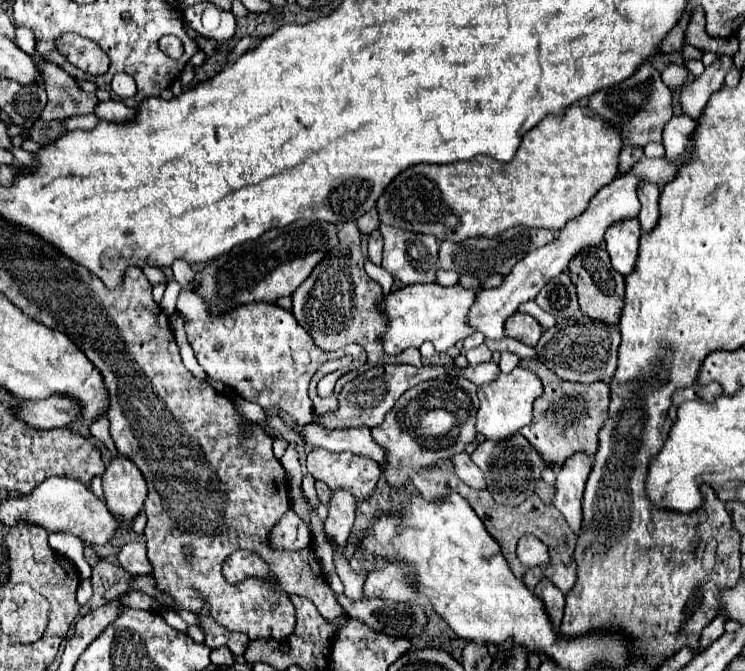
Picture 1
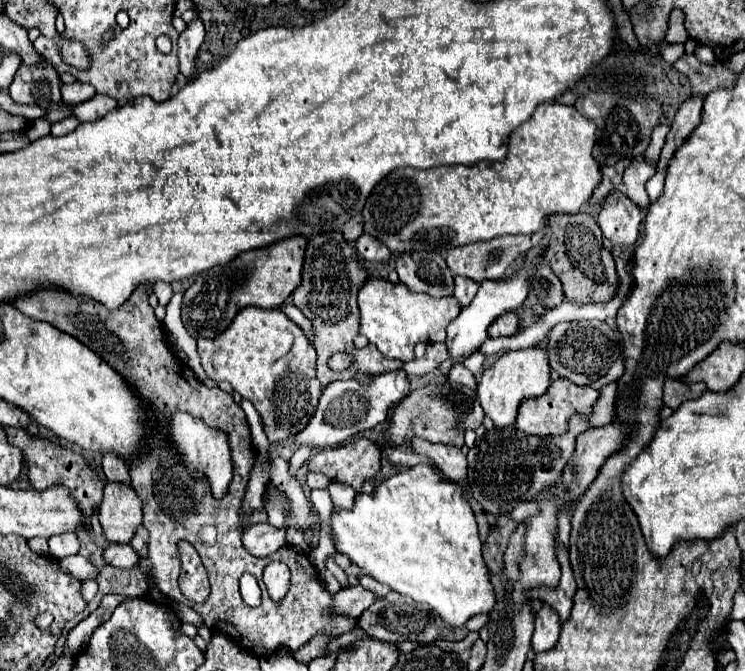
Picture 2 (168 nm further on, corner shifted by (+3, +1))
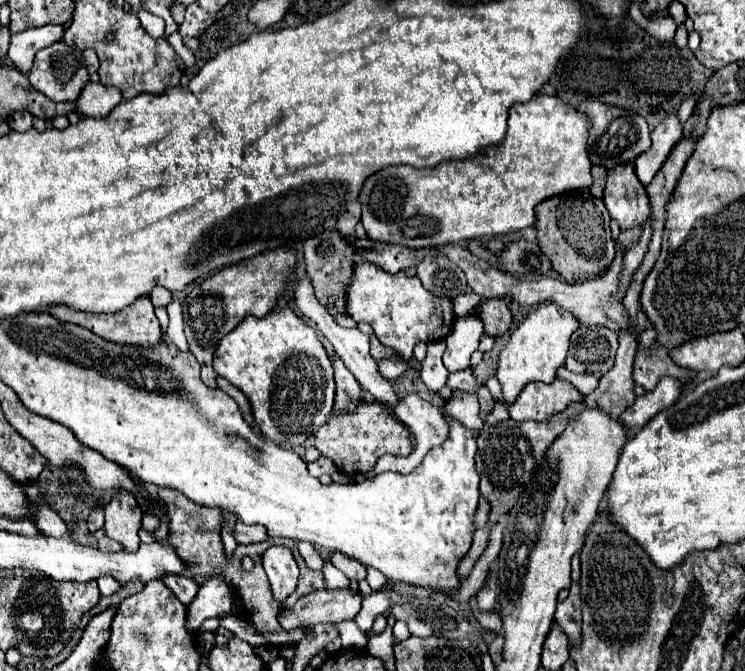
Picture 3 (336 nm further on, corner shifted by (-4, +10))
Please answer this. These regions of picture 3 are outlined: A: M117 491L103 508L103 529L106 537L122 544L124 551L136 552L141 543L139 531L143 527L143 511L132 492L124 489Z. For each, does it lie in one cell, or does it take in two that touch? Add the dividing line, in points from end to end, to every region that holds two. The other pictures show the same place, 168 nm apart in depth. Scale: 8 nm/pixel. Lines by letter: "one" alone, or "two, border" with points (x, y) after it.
A: one

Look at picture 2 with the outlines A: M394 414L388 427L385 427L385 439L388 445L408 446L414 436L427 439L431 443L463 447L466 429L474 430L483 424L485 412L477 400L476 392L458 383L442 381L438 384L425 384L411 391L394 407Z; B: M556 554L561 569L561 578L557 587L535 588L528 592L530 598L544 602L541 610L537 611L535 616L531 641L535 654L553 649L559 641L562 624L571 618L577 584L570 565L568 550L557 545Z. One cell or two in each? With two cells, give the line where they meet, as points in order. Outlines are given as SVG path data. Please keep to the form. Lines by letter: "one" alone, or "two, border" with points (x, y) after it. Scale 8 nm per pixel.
A: one
B: two, border (544, 603), (546, 602), (556, 613), (561, 624)

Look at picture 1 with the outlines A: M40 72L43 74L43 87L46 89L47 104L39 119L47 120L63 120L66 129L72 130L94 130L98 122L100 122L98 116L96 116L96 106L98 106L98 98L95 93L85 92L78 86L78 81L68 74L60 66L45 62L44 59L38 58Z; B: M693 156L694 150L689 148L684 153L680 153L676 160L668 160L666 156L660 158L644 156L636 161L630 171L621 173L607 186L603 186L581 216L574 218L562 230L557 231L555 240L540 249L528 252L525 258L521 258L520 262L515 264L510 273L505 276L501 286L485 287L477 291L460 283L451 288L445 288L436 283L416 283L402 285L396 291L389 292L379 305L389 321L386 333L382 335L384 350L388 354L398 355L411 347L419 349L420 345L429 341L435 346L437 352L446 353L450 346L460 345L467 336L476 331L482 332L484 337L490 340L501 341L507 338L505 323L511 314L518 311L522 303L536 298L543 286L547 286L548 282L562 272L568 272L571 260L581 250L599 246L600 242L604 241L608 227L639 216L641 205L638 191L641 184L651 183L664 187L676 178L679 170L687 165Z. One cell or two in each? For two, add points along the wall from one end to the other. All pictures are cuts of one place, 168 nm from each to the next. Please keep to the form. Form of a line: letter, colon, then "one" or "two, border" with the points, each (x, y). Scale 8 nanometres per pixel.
A: two, border (94, 113), (78, 116), (62, 119)
B: two, border (478, 291), (467, 311), (467, 321), (477, 330)

